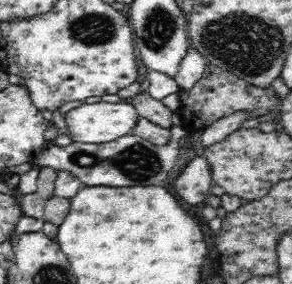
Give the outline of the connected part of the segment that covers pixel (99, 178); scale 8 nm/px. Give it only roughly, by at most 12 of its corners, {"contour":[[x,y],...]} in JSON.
{"contour":[[129,134],[107,144],[49,143],[36,166],[87,186],[161,184],[179,156]]}

